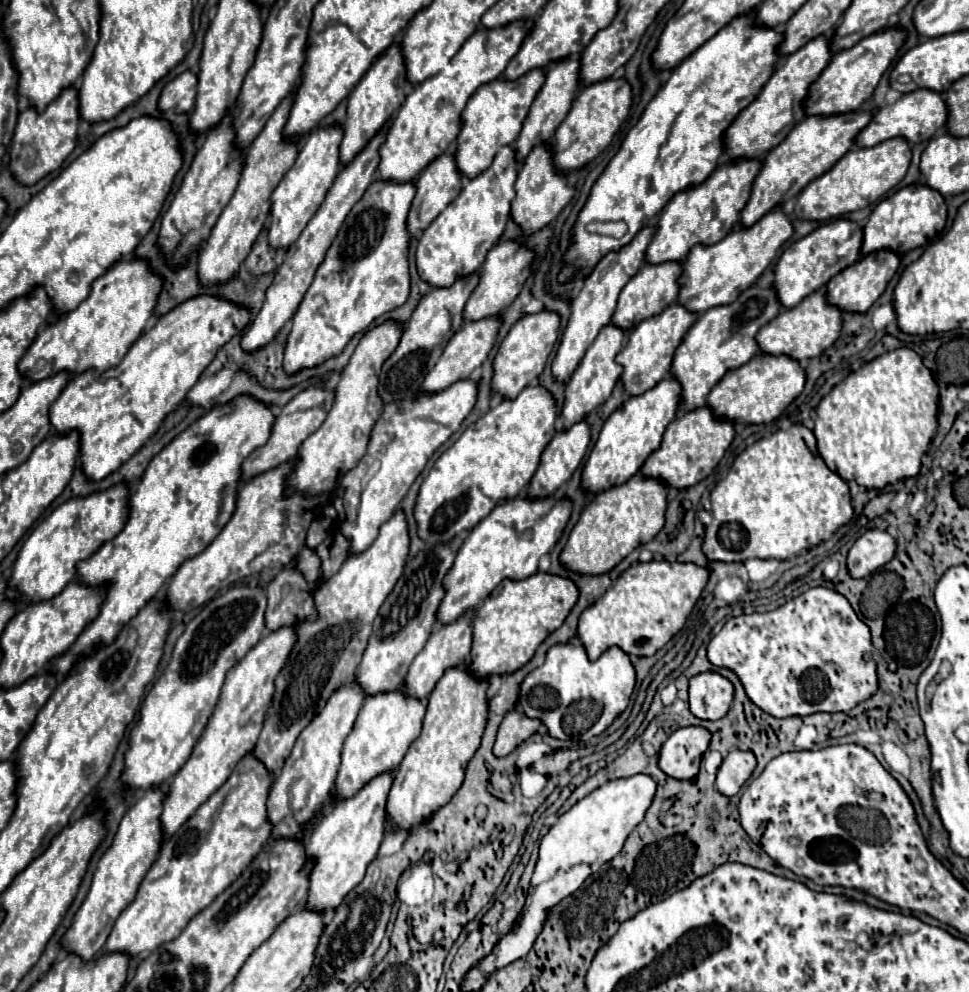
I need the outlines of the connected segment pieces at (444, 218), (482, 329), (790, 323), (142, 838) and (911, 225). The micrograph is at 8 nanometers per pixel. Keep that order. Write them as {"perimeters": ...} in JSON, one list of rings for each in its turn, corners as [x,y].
{"perimeters":[[[[503,146],[485,172],[465,182],[461,194],[431,222],[431,226],[419,238],[415,260],[417,272],[423,282],[433,288],[449,288],[457,278],[475,274],[481,268],[485,254],[499,240],[511,216],[511,200],[515,198],[515,178],[515,150],[513,146]]],[[[491,316],[491,318],[483,318],[483,320],[477,320],[477,322],[467,322],[463,324],[463,328],[453,334],[453,338],[449,340],[447,348],[443,350],[439,362],[435,364],[435,368],[425,376],[419,392],[427,392],[427,394],[435,394],[435,392],[441,392],[445,388],[449,388],[451,384],[459,382],[459,380],[465,380],[471,376],[471,372],[475,368],[479,368],[483,364],[483,360],[487,358],[487,354],[491,352],[493,348],[493,342],[497,338],[497,330],[499,330],[499,324],[501,324],[501,318],[499,316]]],[[[817,290],[809,294],[805,300],[801,300],[791,310],[781,310],[777,318],[773,318],[767,326],[763,326],[757,332],[757,346],[759,354],[771,354],[771,356],[789,356],[793,360],[809,360],[819,356],[823,350],[827,350],[841,332],[841,310],[827,304],[825,290]]],[[[147,790],[143,792],[135,804],[127,810],[123,816],[119,830],[113,838],[113,844],[105,850],[105,854],[99,858],[93,874],[93,882],[89,888],[89,894],[85,896],[83,904],[73,916],[71,926],[61,938],[63,950],[69,954],[79,956],[83,962],[93,962],[93,958],[99,956],[99,952],[105,946],[107,936],[111,934],[111,928],[117,920],[117,916],[133,902],[137,888],[141,880],[145,878],[147,870],[155,862],[159,848],[161,848],[161,810],[163,810],[163,798],[167,796],[165,790]]],[[[913,184],[901,188],[873,208],[867,224],[863,226],[861,254],[865,256],[877,250],[893,250],[895,254],[901,256],[927,242],[933,242],[933,238],[937,238],[945,228],[945,220],[947,220],[945,198],[937,190],[925,184]]]]}

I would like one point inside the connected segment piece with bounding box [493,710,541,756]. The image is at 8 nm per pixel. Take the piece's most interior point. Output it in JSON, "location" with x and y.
{"location":[516,727]}

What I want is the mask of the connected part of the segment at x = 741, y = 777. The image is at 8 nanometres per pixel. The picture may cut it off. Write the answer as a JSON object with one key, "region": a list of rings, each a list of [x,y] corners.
{"region":[[[735,750],[731,752],[723,764],[717,770],[717,780],[715,786],[721,794],[725,796],[733,796],[739,792],[739,788],[749,780],[749,776],[753,774],[757,762],[755,762],[755,754],[753,752],[741,752]]]}

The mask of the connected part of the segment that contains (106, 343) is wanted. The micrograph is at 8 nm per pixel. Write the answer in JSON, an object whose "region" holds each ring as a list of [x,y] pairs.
{"region":[[[133,258],[117,262],[107,270],[107,274],[93,282],[89,296],[73,312],[49,322],[47,328],[33,340],[19,362],[21,376],[39,382],[59,372],[75,376],[93,370],[95,374],[103,374],[117,366],[143,332],[147,320],[153,316],[161,284],[161,278],[149,272],[145,260]]]}

